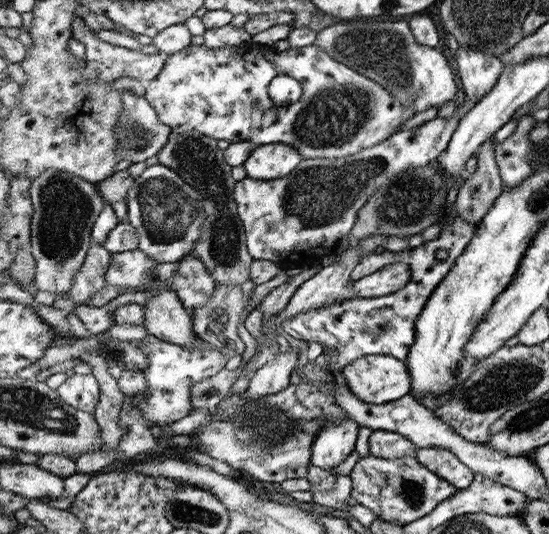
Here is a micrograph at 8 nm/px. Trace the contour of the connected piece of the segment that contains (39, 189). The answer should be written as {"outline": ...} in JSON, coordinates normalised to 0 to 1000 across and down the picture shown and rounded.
{"outline":[[[86,316],[60,339],[56,363],[64,380],[64,408],[55,466],[69,491],[64,536],[75,545],[124,552],[138,530],[138,515],[157,493],[171,457],[175,416],[197,378],[186,365],[180,345],[100,316]]]}

